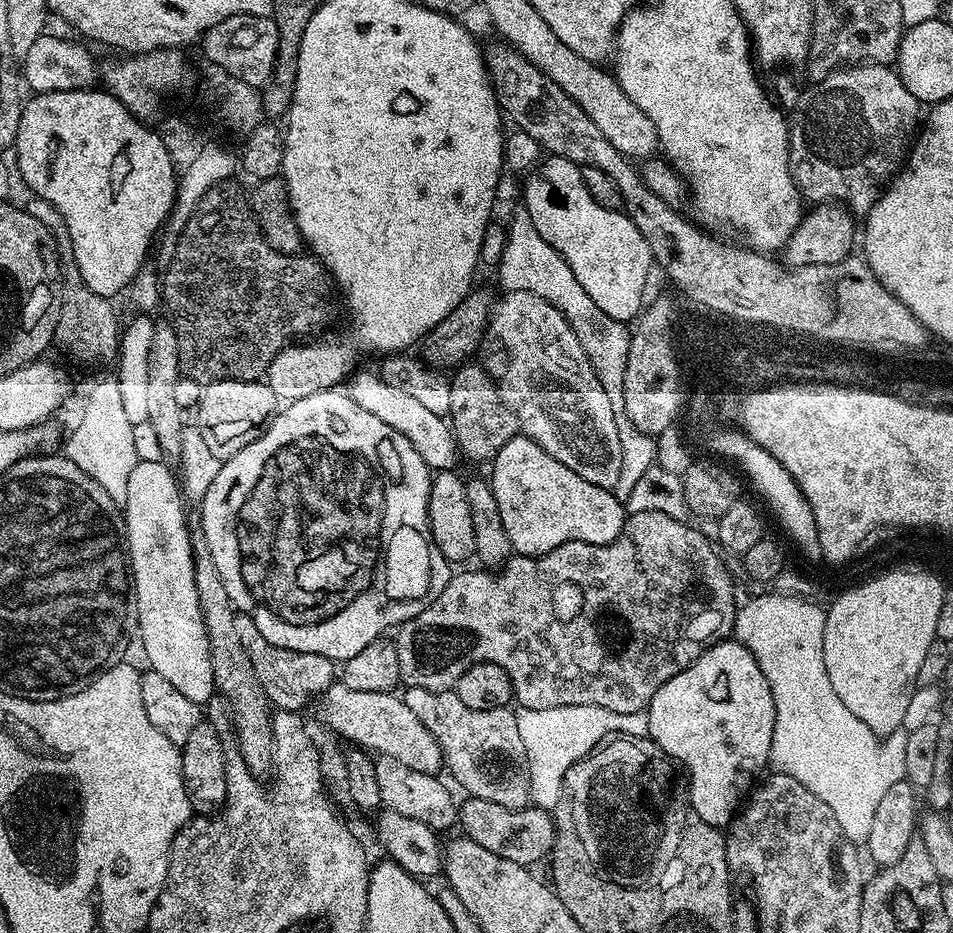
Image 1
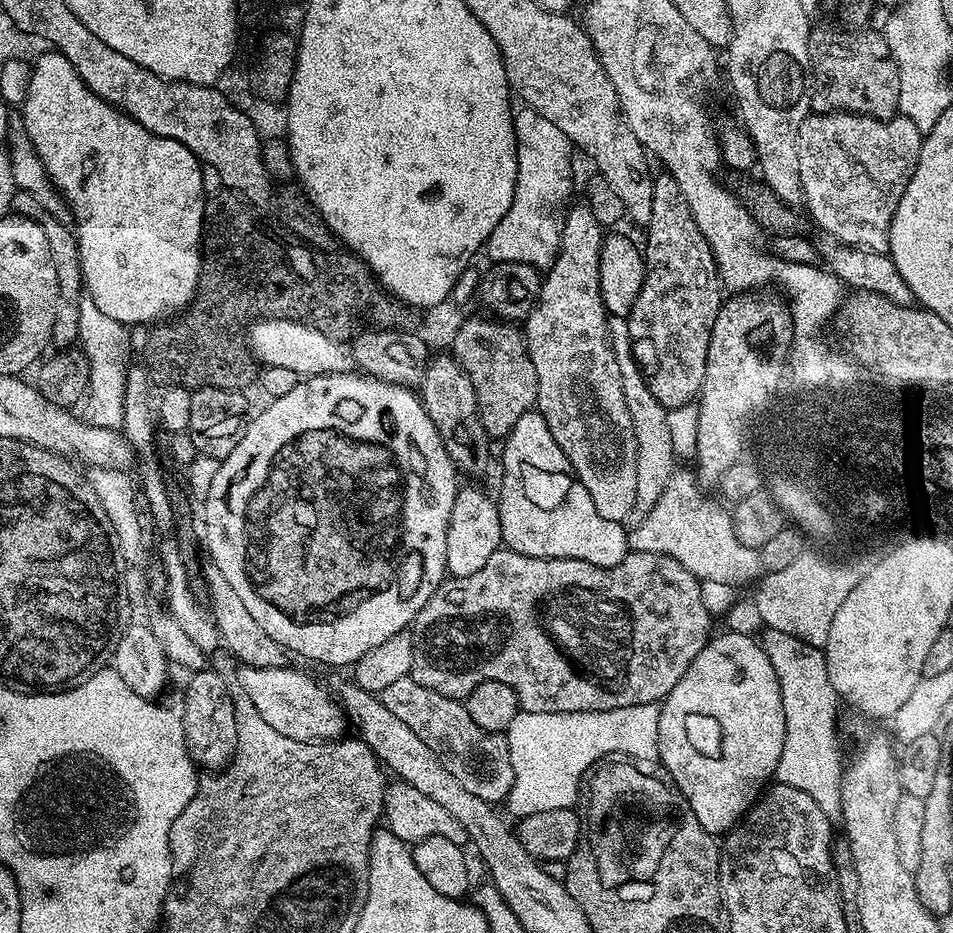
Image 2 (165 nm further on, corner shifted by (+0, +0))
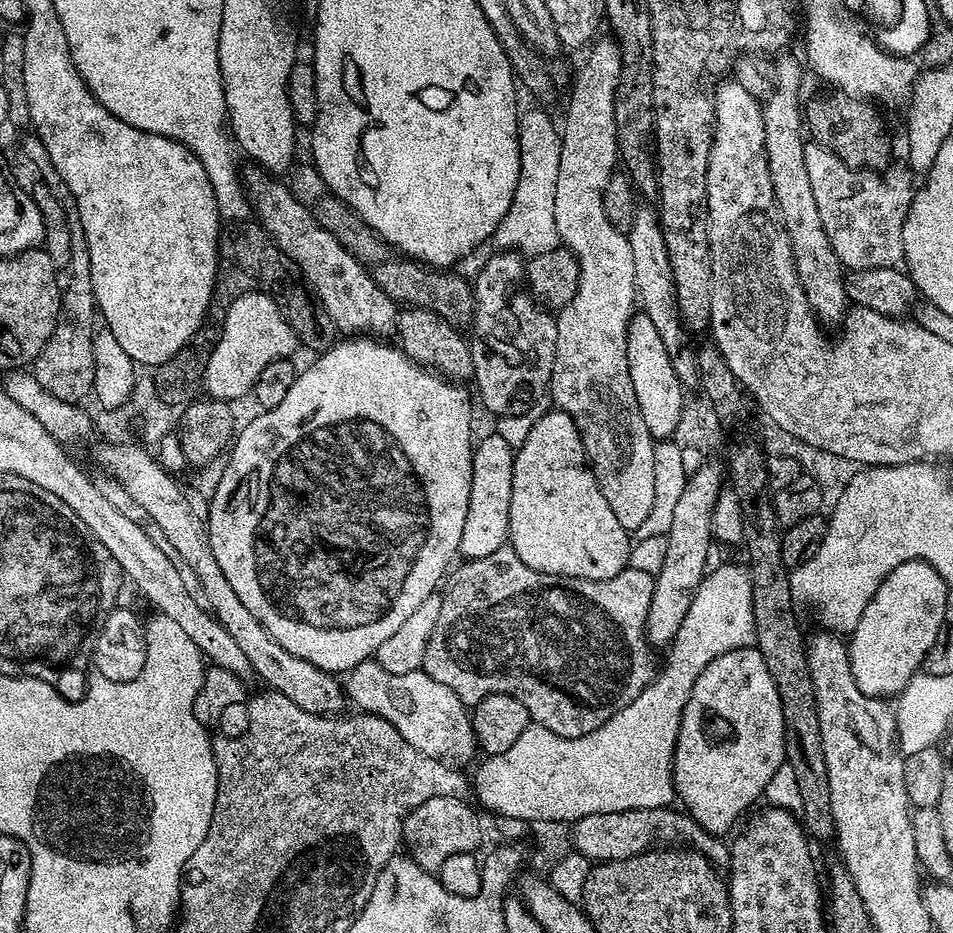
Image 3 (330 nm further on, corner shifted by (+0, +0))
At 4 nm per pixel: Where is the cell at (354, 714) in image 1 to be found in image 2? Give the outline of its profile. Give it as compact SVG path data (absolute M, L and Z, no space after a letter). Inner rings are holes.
M244 666L239 669L239 676L239 687L246 694L250 694L250 700L254 702L254 706L262 714L262 718L266 718L266 722L270 726L274 726L274 730L278 730L278 734L286 734L286 738L294 738L298 742L307 744L334 740L345 735L346 713L334 699L333 693L331 696L314 677L299 672L296 666L286 668L249 668Z

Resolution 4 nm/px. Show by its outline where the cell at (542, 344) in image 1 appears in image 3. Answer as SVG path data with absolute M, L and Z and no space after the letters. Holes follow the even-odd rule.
M607 38L597 39L591 45L588 57L584 60L584 65L576 72L576 81L572 84L572 93L568 96L568 113L562 120L562 131L560 134L560 157L558 158L558 182L554 186L554 226L558 226L558 234L563 247L568 248L576 255L576 261L580 267L580 277L578 278L578 290L574 298L566 307L559 309L556 316L556 329L558 330L558 342L556 343L556 361L552 367L552 382L550 385L550 397L559 411L570 414L574 418L574 426L578 426L578 434L582 438L584 452L588 456L588 465L592 468L594 478L602 490L602 498L610 502L610 510L614 510L614 518L630 534L646 522L650 515L650 509L654 507L654 441L650 430L646 430L646 422L642 422L642 410L638 410L638 398L634 398L634 382L630 382L630 366L626 362L626 338L628 337L628 327L632 321L634 313L638 308L638 297L636 294L636 279L634 278L634 258L630 254L630 242L627 235L617 230L610 224L610 218L606 216L606 210L603 206L603 194L606 190L606 182L612 177L613 172L618 168L618 153L616 151L616 127L614 126L614 90L618 86L618 78L622 70L622 54L620 45L615 39Z

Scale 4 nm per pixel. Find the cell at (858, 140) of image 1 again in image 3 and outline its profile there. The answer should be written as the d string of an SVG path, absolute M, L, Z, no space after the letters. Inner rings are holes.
M815 142L805 143L804 157L806 175L810 177L810 187L814 190L814 202L818 202L818 214L822 214L822 226L826 226L826 238L830 238L830 246L834 246L834 254L838 254L841 265L848 270L897 267L904 259L902 226L912 205L913 173L904 166L889 167L883 174L876 170L854 170L829 148Z

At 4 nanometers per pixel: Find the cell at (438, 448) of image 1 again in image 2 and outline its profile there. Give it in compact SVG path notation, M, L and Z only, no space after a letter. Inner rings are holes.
M259 320L247 331L246 340L257 361L269 367L286 366L286 370L295 372L300 378L329 376L332 372L351 372L354 368L352 353L341 341L331 340L326 334L322 334L322 330L314 330L293 320Z

